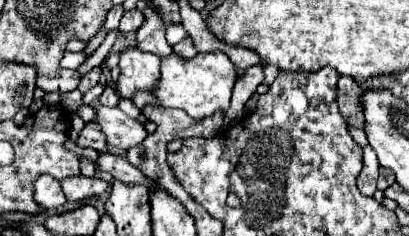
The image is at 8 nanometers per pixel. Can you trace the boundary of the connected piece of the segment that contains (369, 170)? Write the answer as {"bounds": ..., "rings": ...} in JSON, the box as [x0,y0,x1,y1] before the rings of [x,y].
{"bounds":[357,146,379,196],"rings":[[[365,146],[363,148],[363,170],[357,178],[357,186],[365,196],[373,196],[377,190],[377,178],[379,178],[379,162],[377,154]]]}

